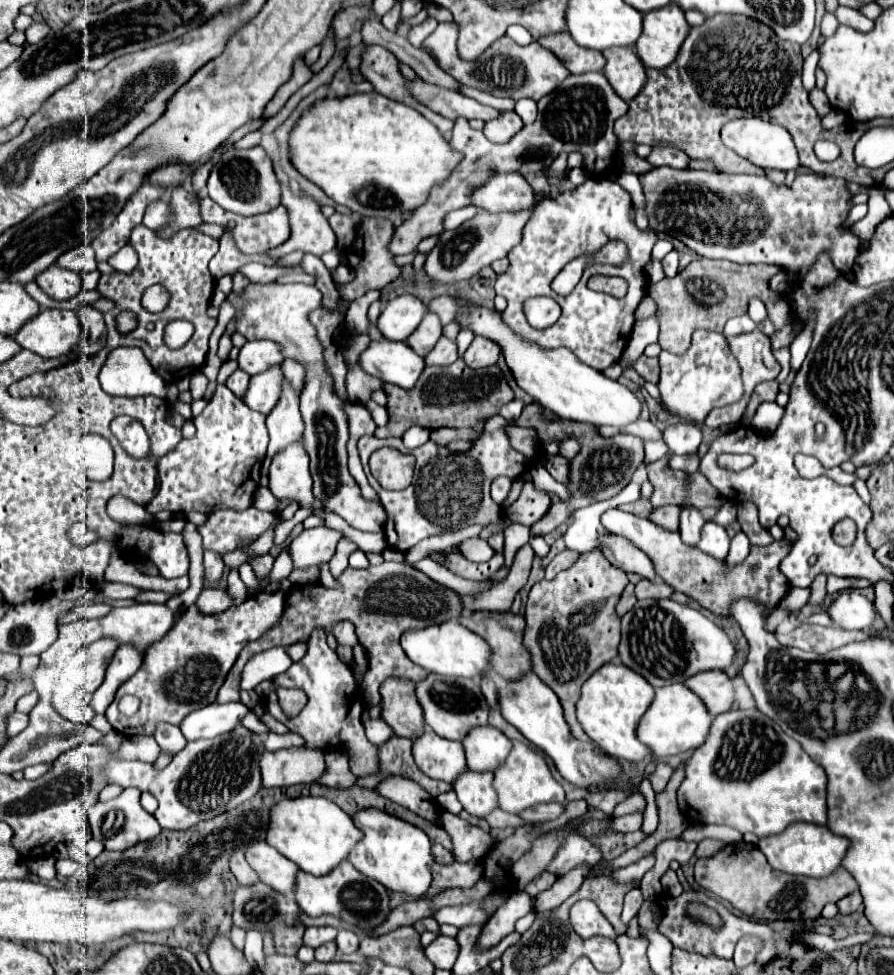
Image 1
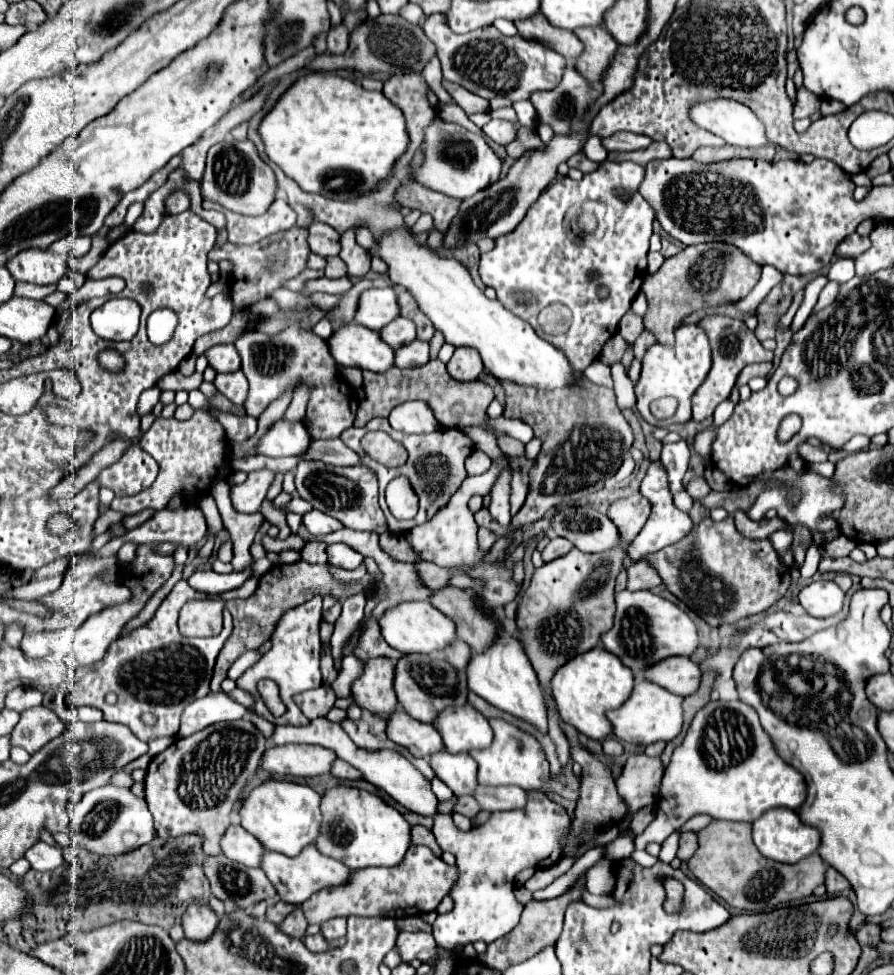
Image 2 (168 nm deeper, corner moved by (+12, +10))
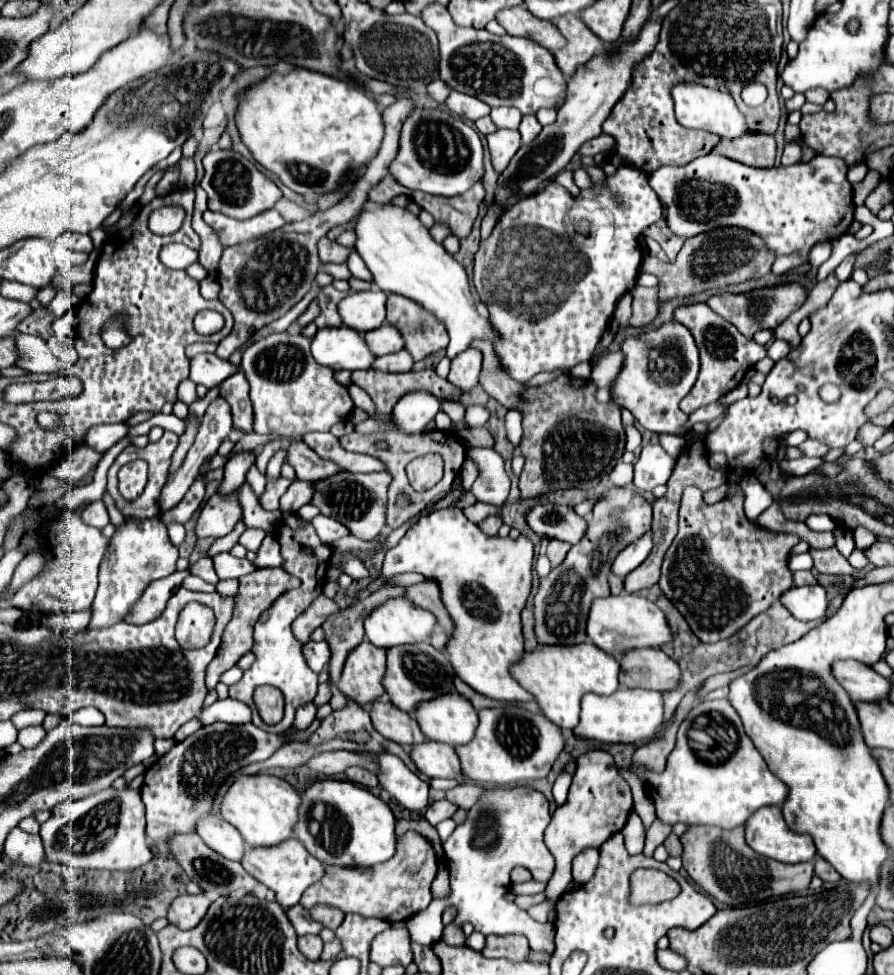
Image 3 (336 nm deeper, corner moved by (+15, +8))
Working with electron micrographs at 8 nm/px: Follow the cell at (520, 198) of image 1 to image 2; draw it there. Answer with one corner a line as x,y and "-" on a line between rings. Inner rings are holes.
438,116
434,118
432,124
428,124
428,128
424,128
422,152
424,152
424,162
422,166
416,166
412,170
412,180
444,196
464,200
488,188
488,184
494,184
500,178
502,162
486,144
486,140
474,132
468,132
458,124
444,122

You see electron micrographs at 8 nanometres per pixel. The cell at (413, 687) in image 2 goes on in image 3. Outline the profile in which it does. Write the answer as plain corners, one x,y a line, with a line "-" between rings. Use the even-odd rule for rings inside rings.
429,642
413,646
395,646
387,652
387,674
383,678
383,686
389,694
389,700
407,714
413,714
413,710
425,700
433,700
453,692
453,680
455,670
449,662
449,656
445,652
435,650

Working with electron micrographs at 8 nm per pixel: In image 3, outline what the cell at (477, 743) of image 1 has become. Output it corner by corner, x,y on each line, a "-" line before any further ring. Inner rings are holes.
457,692
445,694
429,702
421,702
415,710
415,720
427,740
459,746
469,744
475,736
479,718
471,702

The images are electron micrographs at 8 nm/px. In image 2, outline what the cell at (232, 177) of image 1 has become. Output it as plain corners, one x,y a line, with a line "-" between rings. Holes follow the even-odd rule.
226,140
220,144
214,144
208,150
208,162
206,172
202,178
202,198
218,202
220,206
244,214
244,216
260,216
268,210
268,206
274,202
276,192
276,176
270,170
266,162
258,156
254,144
250,140
238,142
238,140

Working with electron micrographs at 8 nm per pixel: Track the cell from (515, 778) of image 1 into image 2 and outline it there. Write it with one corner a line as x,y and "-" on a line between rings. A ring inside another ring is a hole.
490,718
488,720
492,730
494,730
494,740
488,748
474,750
470,756
478,762
478,782
484,786
520,786
526,792
528,790
540,790
548,780
550,780
550,768
548,768
548,758
540,746
540,742
516,728
514,724
502,720
502,718

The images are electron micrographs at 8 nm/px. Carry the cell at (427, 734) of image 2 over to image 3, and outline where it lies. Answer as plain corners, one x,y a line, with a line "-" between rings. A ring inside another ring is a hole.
387,698
373,702
371,720
373,720
375,730
381,736
401,746
415,746
425,740
425,736
421,734
421,728
417,726
417,720
411,718
407,712
401,712

